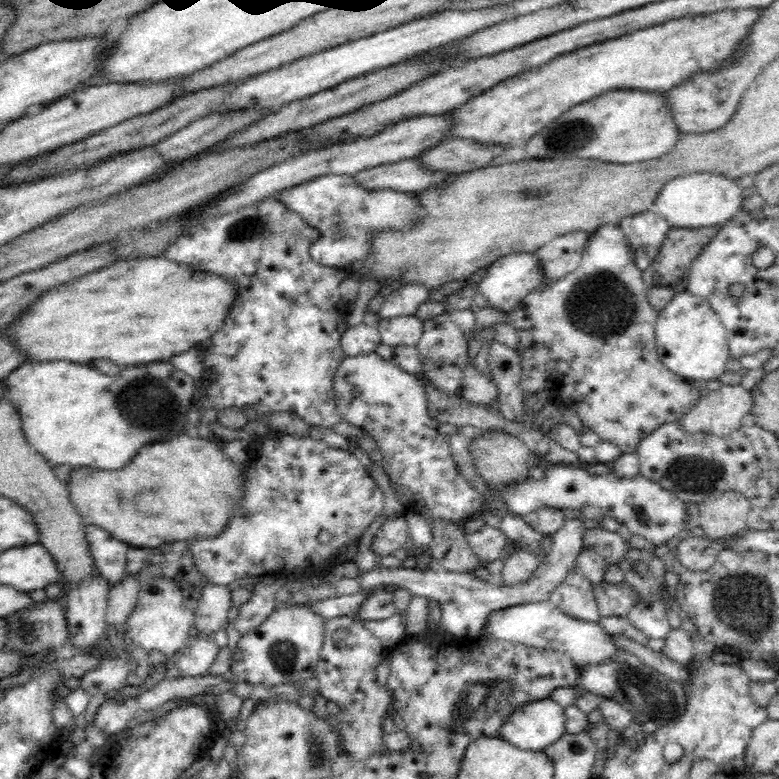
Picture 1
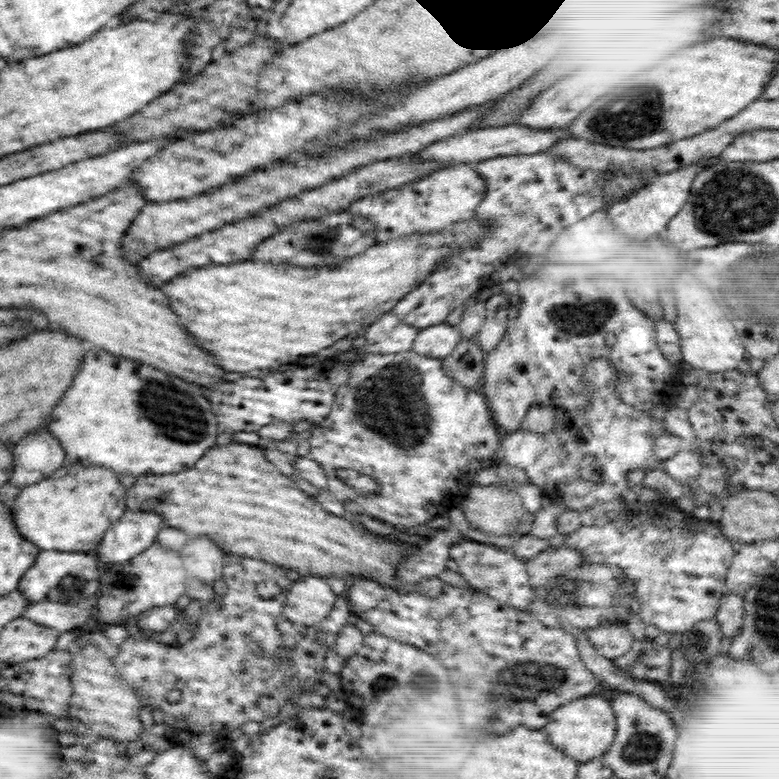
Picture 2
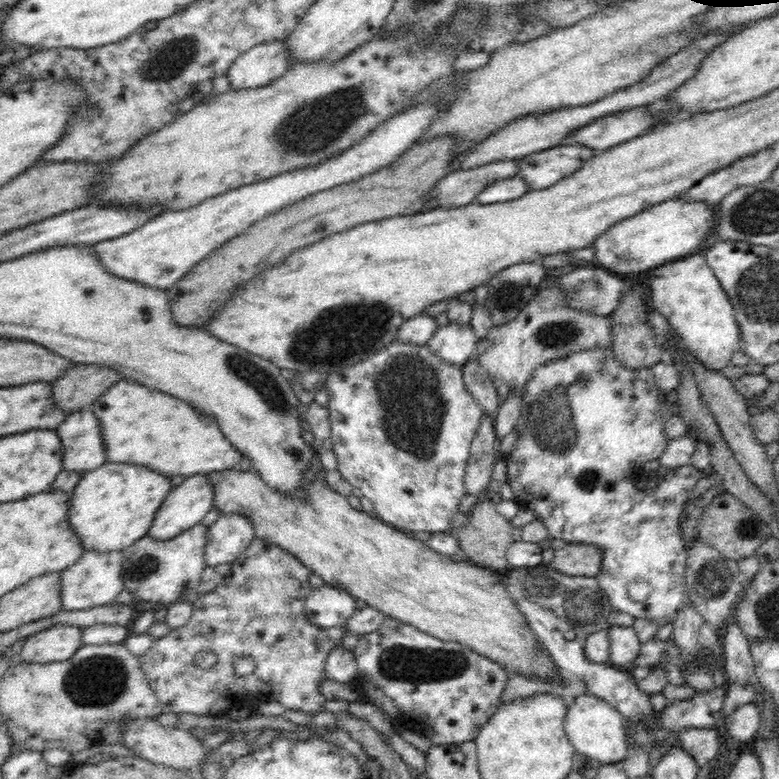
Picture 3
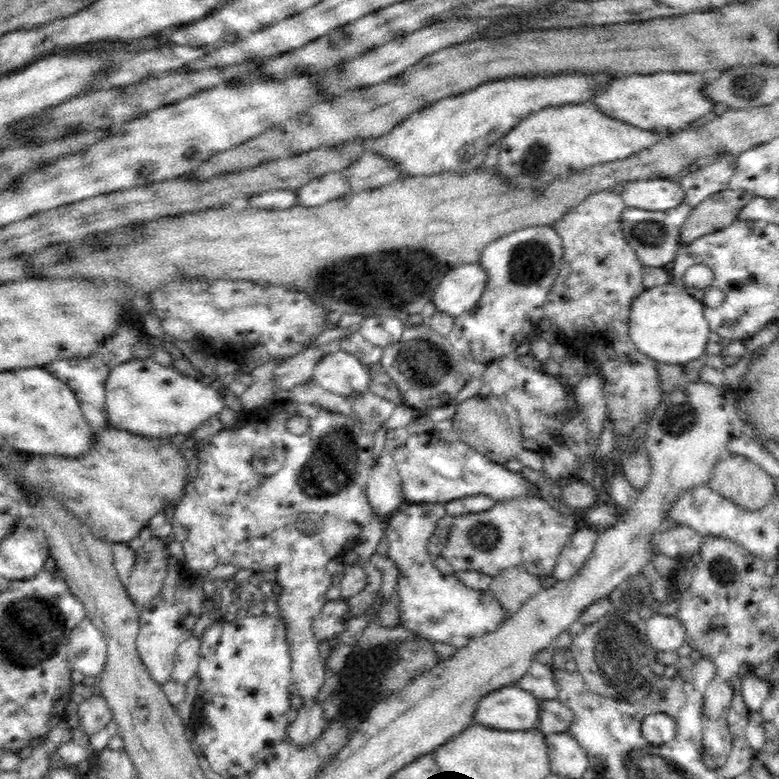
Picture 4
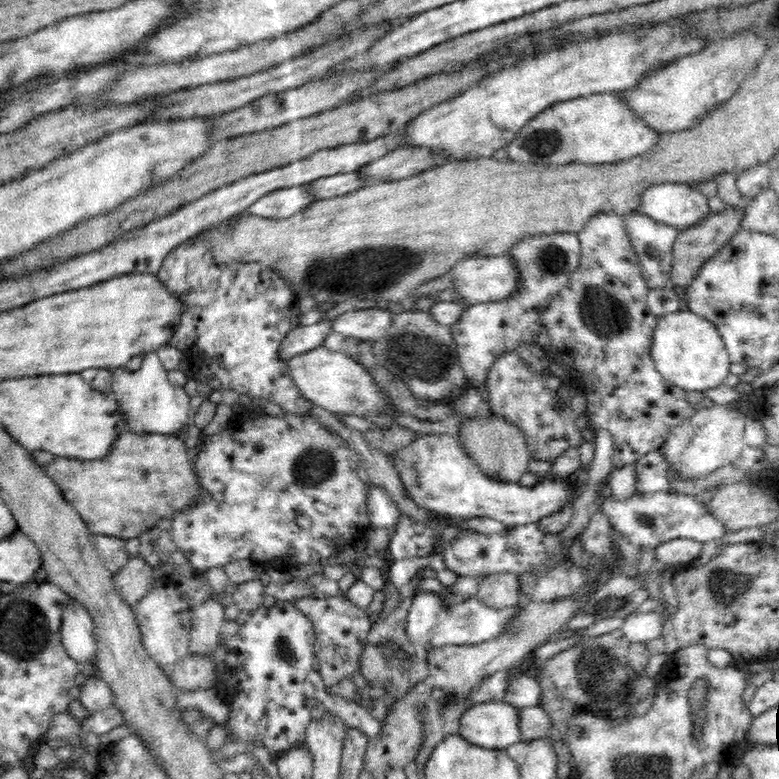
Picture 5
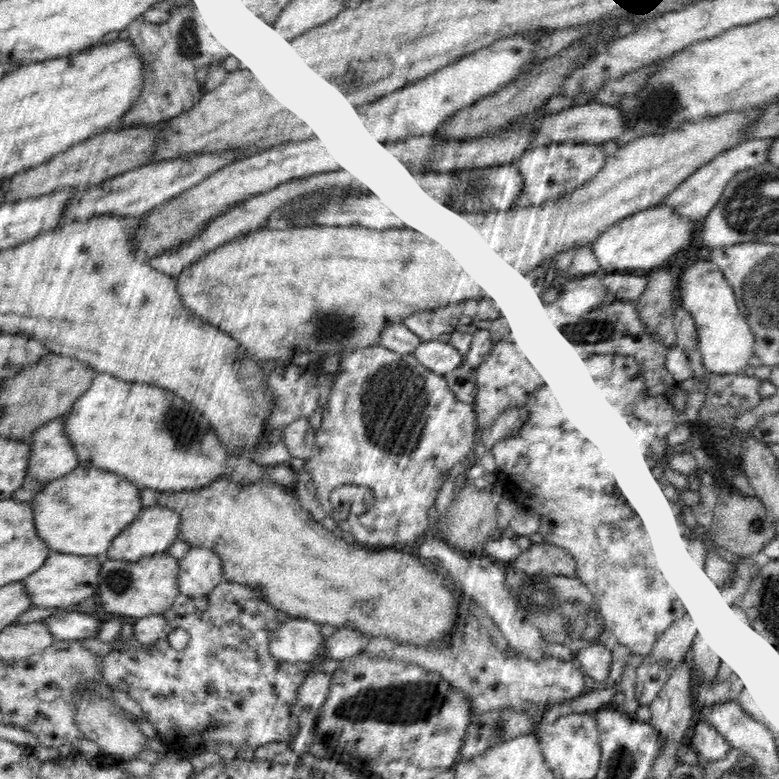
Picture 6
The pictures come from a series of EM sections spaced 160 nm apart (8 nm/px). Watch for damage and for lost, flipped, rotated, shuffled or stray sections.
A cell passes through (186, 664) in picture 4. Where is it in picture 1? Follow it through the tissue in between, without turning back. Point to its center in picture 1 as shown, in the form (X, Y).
(212, 615)

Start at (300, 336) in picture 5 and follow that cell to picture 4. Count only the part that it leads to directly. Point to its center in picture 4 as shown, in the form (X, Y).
(288, 374)

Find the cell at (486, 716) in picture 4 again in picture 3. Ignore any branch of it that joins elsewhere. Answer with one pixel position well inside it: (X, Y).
(596, 730)

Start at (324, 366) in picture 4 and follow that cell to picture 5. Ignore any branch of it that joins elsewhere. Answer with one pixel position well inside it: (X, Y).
(328, 378)

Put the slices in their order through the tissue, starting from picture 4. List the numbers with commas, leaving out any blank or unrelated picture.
4, 5, 1, 2, 6, 3

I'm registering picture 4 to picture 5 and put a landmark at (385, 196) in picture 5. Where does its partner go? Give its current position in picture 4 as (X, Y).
(400, 199)

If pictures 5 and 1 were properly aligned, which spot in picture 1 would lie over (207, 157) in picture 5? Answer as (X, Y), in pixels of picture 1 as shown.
(204, 155)

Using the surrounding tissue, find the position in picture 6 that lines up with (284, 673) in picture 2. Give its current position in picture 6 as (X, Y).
(250, 706)

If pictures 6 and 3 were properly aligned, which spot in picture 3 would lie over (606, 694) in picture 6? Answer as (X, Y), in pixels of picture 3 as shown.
(620, 669)

